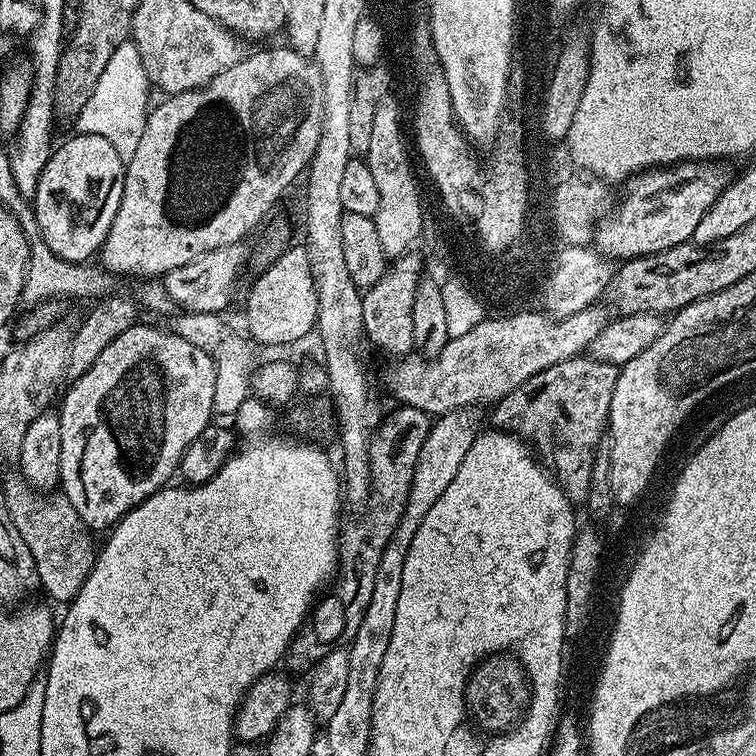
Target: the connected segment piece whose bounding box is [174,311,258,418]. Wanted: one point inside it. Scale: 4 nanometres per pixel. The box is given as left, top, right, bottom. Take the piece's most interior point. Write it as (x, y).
(235, 361)

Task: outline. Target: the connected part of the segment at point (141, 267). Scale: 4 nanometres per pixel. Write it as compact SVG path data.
M287 46L268 48L265 52L254 53L253 56L245 55L234 66L222 70L222 74L218 74L203 88L178 92L164 99L168 100L162 101L157 108L155 105L149 111L142 138L138 141L138 150L135 151L134 158L126 164L122 202L98 253L99 267L121 278L162 278L170 270L186 266L186 262L194 262L194 258L202 254L210 254L210 250L239 245L243 236L250 235L267 218L268 211L283 198L284 191L299 176L301 179L302 173L312 163L312 155L316 152L318 138L322 134L324 87L320 68L309 57Z

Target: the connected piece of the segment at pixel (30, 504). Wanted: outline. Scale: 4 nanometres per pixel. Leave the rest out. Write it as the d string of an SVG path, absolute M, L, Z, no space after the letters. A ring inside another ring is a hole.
M13 472L5 480L2 494L6 498L11 521L34 557L40 588L62 604L71 603L85 585L96 561L97 549L91 529L82 522L81 516L67 499L56 494L36 492L18 472Z

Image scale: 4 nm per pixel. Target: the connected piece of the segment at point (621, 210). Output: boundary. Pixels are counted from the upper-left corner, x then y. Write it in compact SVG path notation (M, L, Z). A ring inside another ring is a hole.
M684 160L680 164L670 164L658 168L649 168L643 172L637 172L635 176L627 177L626 183L623 185L624 193L618 196L618 199L609 207L606 215L597 223L594 229L594 247L602 256L607 256L613 262L623 262L633 260L635 256L645 256L646 254L654 254L662 250L670 250L679 244L687 244L692 240L694 230L698 230L698 222L702 222L702 218L714 206L714 202L722 194L722 190L726 190L726 186L731 184L734 179L734 172L728 169L729 165L724 162L715 160Z

